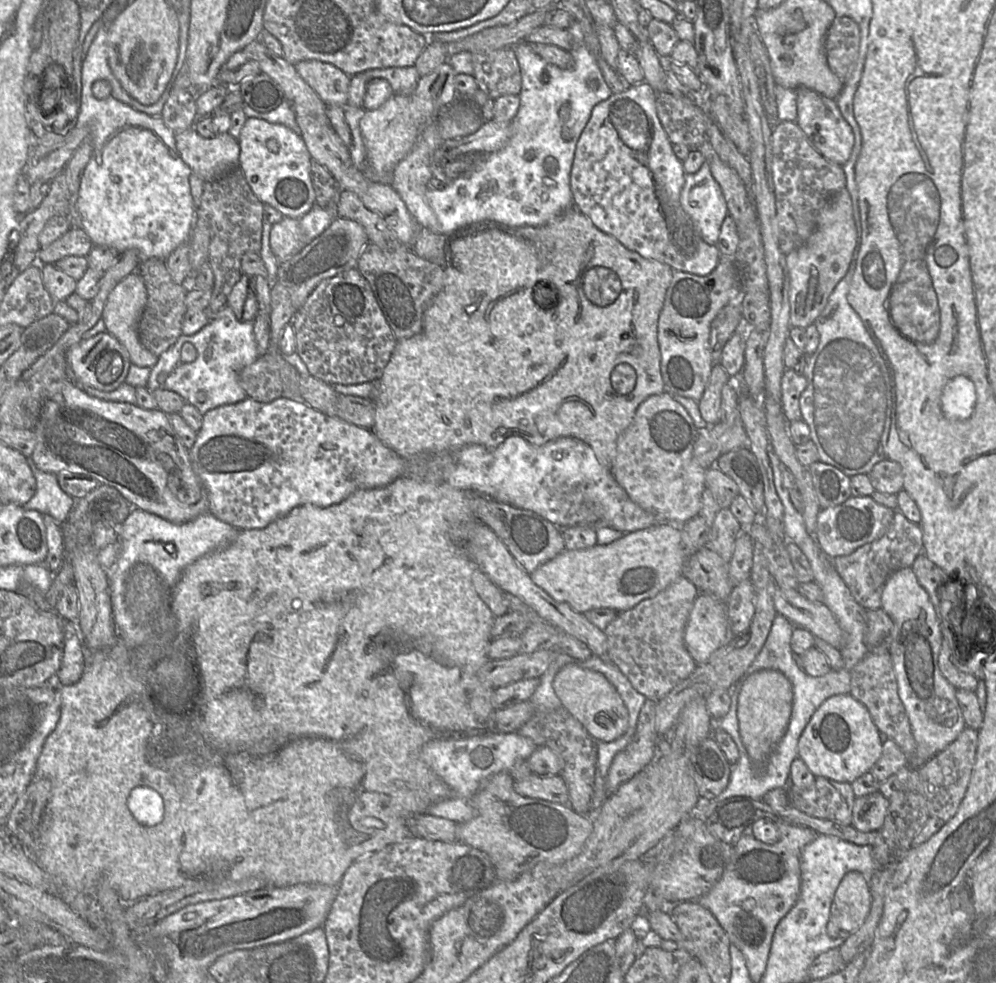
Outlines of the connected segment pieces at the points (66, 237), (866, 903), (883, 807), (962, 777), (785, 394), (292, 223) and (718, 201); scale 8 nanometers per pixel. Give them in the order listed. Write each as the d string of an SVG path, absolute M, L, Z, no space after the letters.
M71 228L49 246L39 250L39 265L54 264L68 256L87 256L94 244L83 228Z
M857 871L848 872L836 889L830 919L834 920L842 931L853 934L865 922L871 903L868 876Z
M879 792L856 797L851 825L861 832L878 831L885 820L889 800Z
M966 726L945 750L918 767L918 776L930 817L937 817L947 822L956 814L968 788L976 759L977 744L978 731Z
M785 369L781 378L781 407L787 422L801 420L800 396L807 380L802 372Z
M283 217L280 222L272 225L269 240L279 263L291 259L306 246L299 219L289 217Z
M707 162L696 173L686 174L680 203L702 239L715 245L722 222L729 212L721 188L713 178Z

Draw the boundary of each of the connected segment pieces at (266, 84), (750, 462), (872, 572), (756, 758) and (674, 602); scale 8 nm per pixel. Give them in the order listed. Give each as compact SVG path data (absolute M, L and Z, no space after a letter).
M261 72L239 85L243 102L258 112L269 112L285 99L281 87L270 76Z
M735 448L721 454L714 467L729 476L738 486L739 495L747 500L758 516L763 515L764 484L762 468L747 448Z
M894 510L893 520L888 529L879 538L855 550L850 555L832 559L832 566L847 586L853 599L866 610L881 608L881 597L888 578L896 571L912 567L916 558L923 554L922 530L919 524L910 522L900 511Z
M762 669L746 674L736 684L739 687L737 719L739 734L753 771L763 775L769 757L787 730L793 704L793 688L789 679L775 669Z
M680 576L654 597L645 599L628 610L618 612L616 618L603 630L607 639L610 662L646 699L659 700L695 670L697 663L686 649L684 631L690 611L699 594L700 591L692 582Z

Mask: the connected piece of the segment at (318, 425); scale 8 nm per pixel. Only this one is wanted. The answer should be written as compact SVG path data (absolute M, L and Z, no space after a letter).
M247 397L246 399L233 404L226 404L216 407L204 414L202 426L197 432L195 444L189 449L189 456L193 470L206 489L208 498L208 512L214 515L217 519L227 522L239 530L265 528L273 521L288 514L294 508L302 505L312 504L318 507L328 507L338 504L358 490L384 487L400 477L415 477L420 479L441 481L456 489L474 492L500 503L530 510L548 520L559 529L564 529L575 525L589 525L591 527L610 527L623 533L630 533L661 523L661 521L659 521L653 513L642 509L629 498L626 491L616 482L609 469L600 467L601 464L599 459L590 446L581 440L570 437L561 437L551 440L541 446L534 446L521 437L511 436L505 439L500 445L492 449L486 448L482 445L471 444L449 453L438 455L421 455L414 458L405 458L380 442L371 430L349 424L337 417L325 415L317 410L314 410L308 406L307 403L304 403L301 400L292 400L285 397L279 397L272 402L263 403Z

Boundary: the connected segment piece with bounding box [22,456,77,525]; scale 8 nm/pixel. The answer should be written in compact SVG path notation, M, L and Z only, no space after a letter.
M31 456L26 460L36 480L36 492L32 499L22 506L42 515L50 515L61 525L68 519L77 500L60 488L55 474L38 469Z

